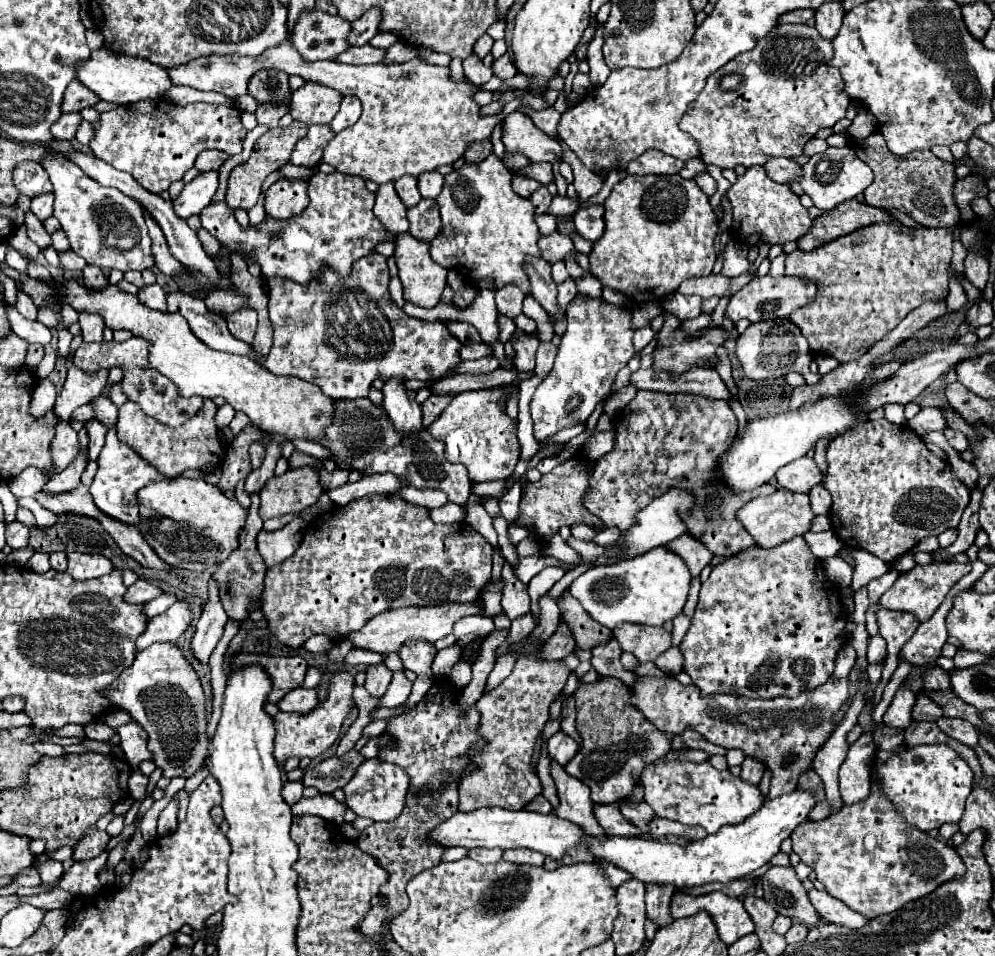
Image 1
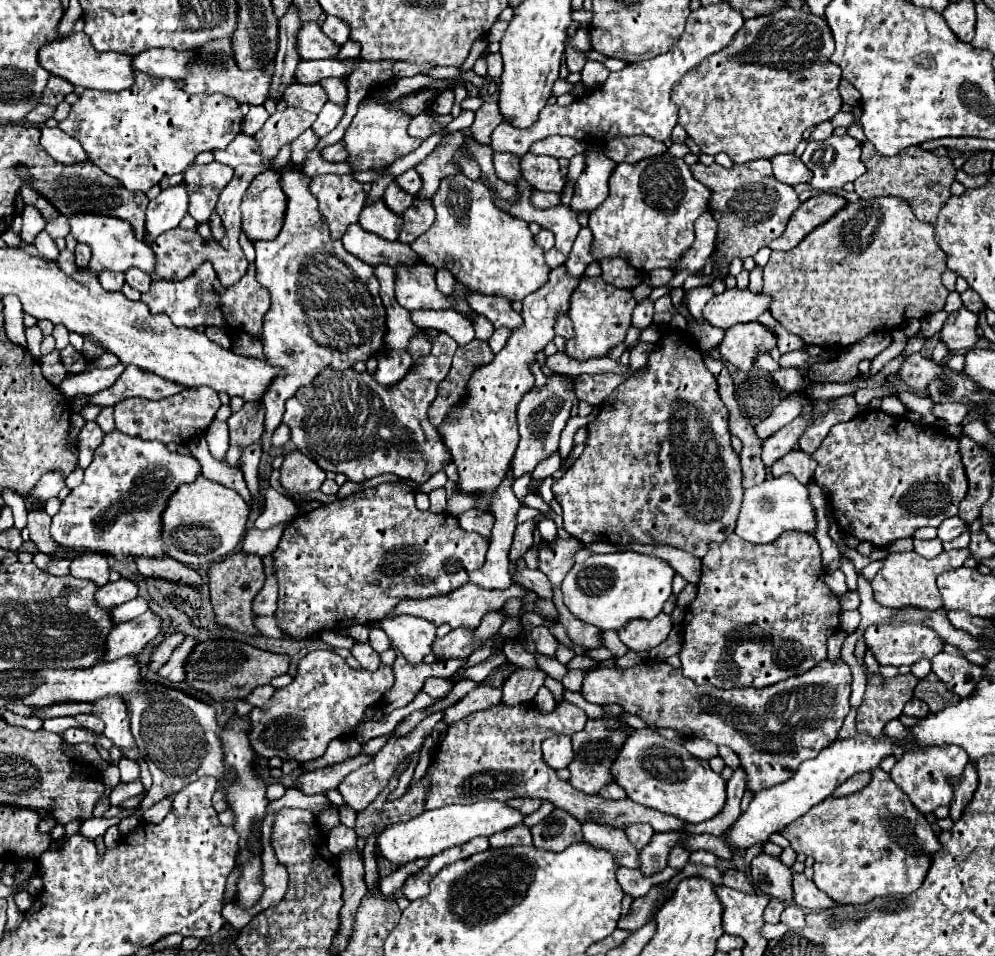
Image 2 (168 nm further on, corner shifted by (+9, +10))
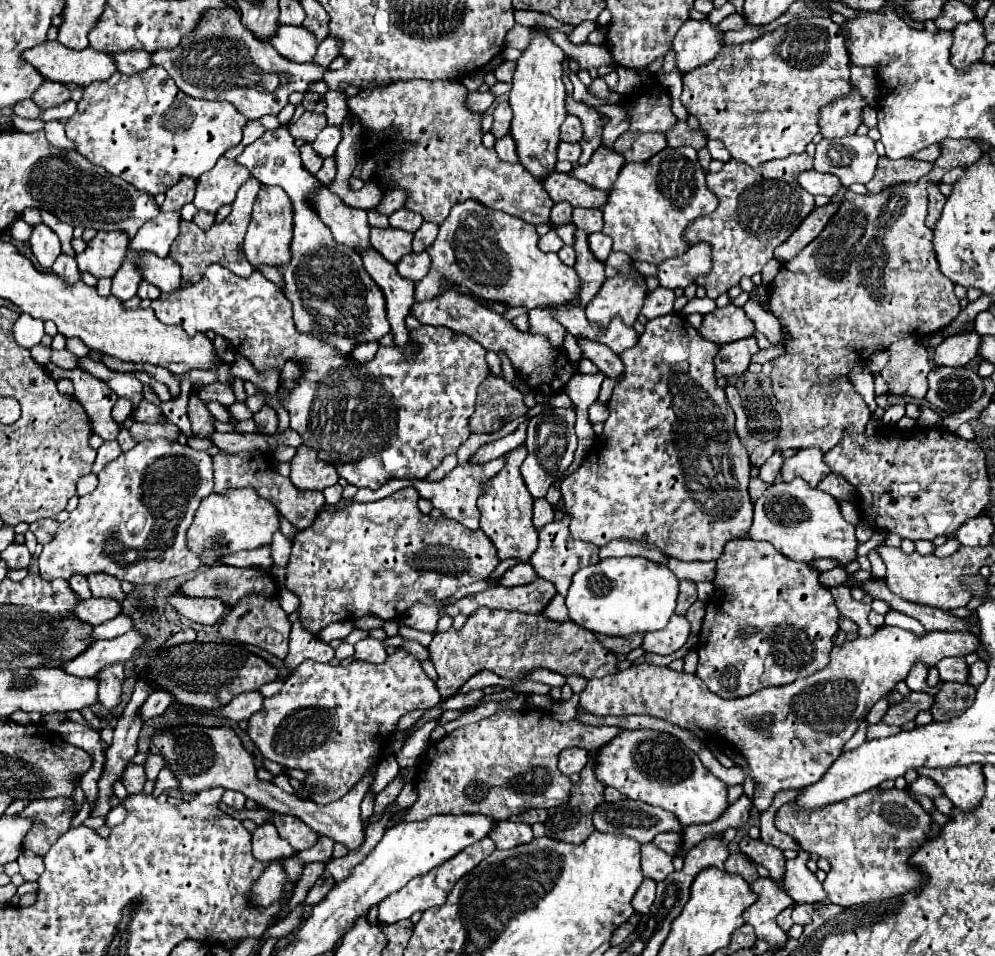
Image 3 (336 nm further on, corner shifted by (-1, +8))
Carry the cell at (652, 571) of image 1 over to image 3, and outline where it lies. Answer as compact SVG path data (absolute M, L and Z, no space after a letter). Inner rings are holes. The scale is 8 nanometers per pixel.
M618 557L582 567L572 577L566 607L570 619L584 629L610 637L626 637L664 629L674 615L676 597L678 579L664 563L654 563L644 557Z

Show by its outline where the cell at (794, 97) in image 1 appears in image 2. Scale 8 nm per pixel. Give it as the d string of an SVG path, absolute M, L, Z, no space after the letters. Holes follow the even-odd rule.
M780 9L776 13L754 17L744 23L732 43L710 55L700 67L694 67L672 89L672 101L680 107L678 123L694 139L702 153L726 153L734 163L748 163L754 159L772 159L780 153L794 153L808 127L832 119L840 107L838 93L840 67L830 61L834 39L824 19L796 9Z

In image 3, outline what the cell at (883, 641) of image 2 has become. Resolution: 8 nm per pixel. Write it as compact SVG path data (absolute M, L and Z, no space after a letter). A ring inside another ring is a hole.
M979 621L971 633L930 631L922 637L900 627L882 625L868 639L846 641L852 643L852 649L832 649L830 663L808 679L762 689L738 699L718 697L696 675L642 663L602 679L590 679L588 687L580 693L580 705L594 715L660 717L715 746L723 745L723 740L732 744L750 765L756 783L754 807L766 811L766 799L774 799L778 791L800 789L818 781L830 767L830 761L838 759L838 753L842 753L842 747L870 707L886 691L894 689L898 681L906 679L910 667L916 663L934 667L944 657L964 658L975 651L979 633Z

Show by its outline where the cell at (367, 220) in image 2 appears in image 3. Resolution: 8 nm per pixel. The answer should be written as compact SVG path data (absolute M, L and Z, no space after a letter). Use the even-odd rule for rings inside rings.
M394 227L370 229L370 243L390 263L398 263L402 255L412 251L412 235Z

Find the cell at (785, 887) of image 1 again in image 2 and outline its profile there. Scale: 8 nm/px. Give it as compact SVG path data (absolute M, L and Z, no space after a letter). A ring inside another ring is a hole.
M758 853L750 863L750 873L758 893L782 901L792 899L792 871L778 857Z

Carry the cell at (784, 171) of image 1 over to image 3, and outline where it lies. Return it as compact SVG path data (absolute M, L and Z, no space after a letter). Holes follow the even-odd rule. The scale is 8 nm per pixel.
M814 169L802 171L798 175L798 183L802 189L806 189L812 195L828 195L828 197L832 197L840 187L838 177L834 177L830 173L818 173Z

